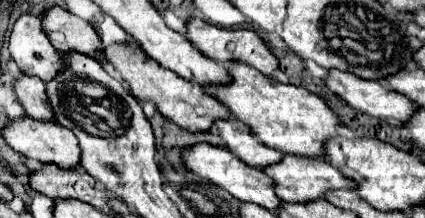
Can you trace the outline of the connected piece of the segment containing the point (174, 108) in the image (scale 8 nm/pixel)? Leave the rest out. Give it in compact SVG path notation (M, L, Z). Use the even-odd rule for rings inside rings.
M110 45L110 47L106 47L106 53L108 53L108 63L116 67L116 71L122 75L122 79L134 91L134 95L156 103L160 113L166 119L174 121L178 127L182 127L190 133L202 133L202 131L210 131L216 119L226 119L226 117L230 119L230 111L224 105L220 105L218 99L210 97L202 87L182 79L180 75L172 73L170 69L160 67L158 63L148 59L140 47Z

